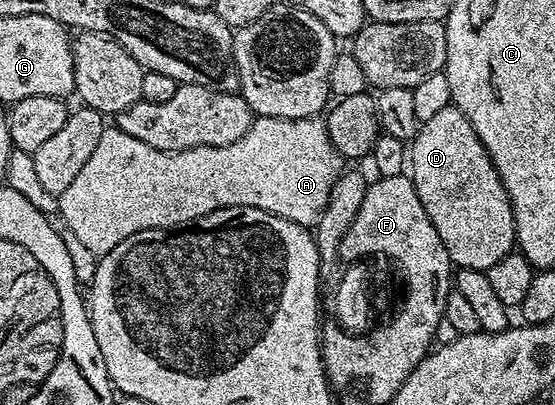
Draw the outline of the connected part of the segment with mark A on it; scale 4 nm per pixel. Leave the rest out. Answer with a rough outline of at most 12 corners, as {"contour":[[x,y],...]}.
{"contour":[[319,117],[157,151],[114,127],[58,194],[102,255],[257,207],[314,226],[345,161]]}

